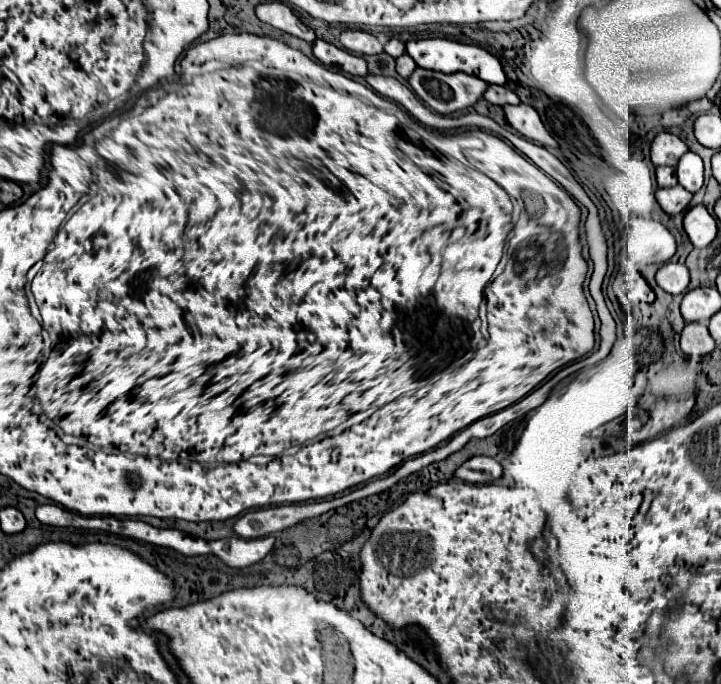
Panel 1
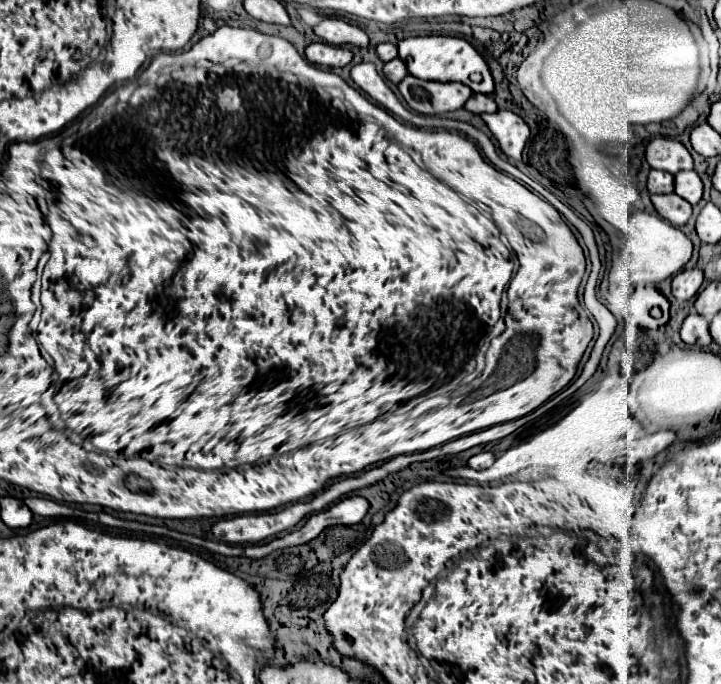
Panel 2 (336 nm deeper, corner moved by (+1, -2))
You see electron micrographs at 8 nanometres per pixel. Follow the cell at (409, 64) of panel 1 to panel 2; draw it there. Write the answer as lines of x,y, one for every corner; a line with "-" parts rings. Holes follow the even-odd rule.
397,57
397,59
391,59
389,63
385,63
383,73
391,83
399,83
407,75
407,65

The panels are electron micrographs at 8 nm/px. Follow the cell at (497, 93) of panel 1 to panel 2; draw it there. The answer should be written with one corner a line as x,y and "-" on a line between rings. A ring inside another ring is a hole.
479,93
479,95
473,95
467,101
465,109
469,109
471,113
495,113
497,111
497,103
495,103
495,99
491,95
481,95

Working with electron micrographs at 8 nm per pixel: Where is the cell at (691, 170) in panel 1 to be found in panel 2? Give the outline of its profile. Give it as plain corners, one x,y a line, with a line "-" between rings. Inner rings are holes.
679,171
675,175
675,193
687,199
691,205
699,203
703,195
703,183
695,171

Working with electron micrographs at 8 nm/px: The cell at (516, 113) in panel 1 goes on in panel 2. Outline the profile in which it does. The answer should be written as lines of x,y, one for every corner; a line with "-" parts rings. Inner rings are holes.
497,111
497,113
483,113
481,115
487,127
491,129
493,137
499,141
501,151
511,161
521,161
525,143
529,139
527,123
513,111

